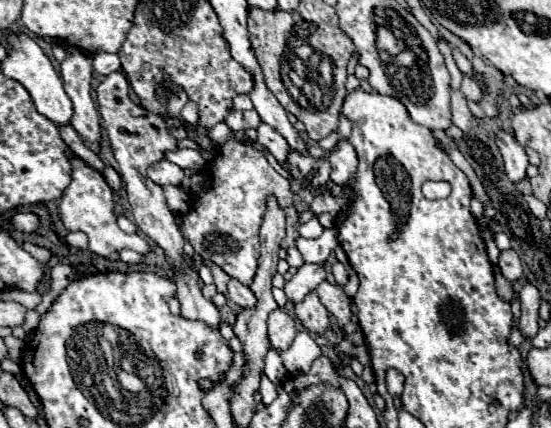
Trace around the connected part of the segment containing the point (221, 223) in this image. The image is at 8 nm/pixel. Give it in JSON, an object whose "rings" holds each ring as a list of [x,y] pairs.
{"rings":[[[231,140],[219,148],[218,154],[209,164],[209,179],[205,180],[203,191],[183,216],[183,236],[203,260],[211,260],[231,278],[249,286],[257,272],[261,248],[259,228],[265,216],[267,198],[275,196],[279,206],[287,208],[293,206],[295,194],[291,192],[289,180],[267,162],[261,150]]]}

